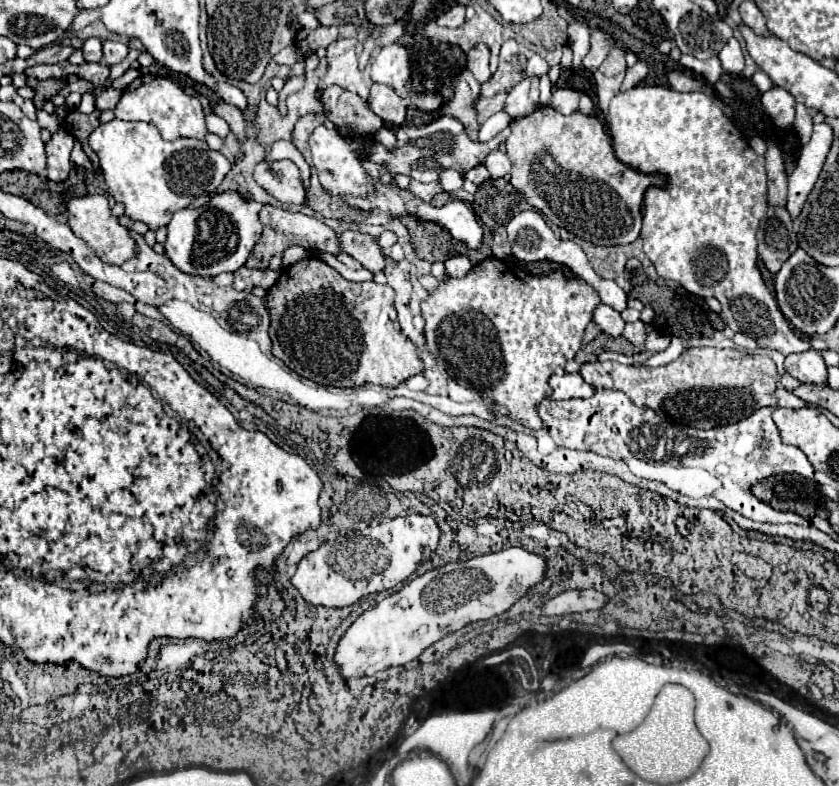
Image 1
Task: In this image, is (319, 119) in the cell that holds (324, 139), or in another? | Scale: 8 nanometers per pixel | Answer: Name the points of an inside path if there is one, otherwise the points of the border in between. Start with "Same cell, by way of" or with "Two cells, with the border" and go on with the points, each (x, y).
Two cells, with the border (312, 163), (312, 152), (308, 143), (311, 134), (319, 126), (325, 126), (328, 129), (335, 128)

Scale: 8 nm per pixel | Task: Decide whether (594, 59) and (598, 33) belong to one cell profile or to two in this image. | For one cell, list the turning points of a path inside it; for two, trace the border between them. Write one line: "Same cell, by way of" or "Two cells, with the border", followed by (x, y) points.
Same cell, by way of (597, 46)

